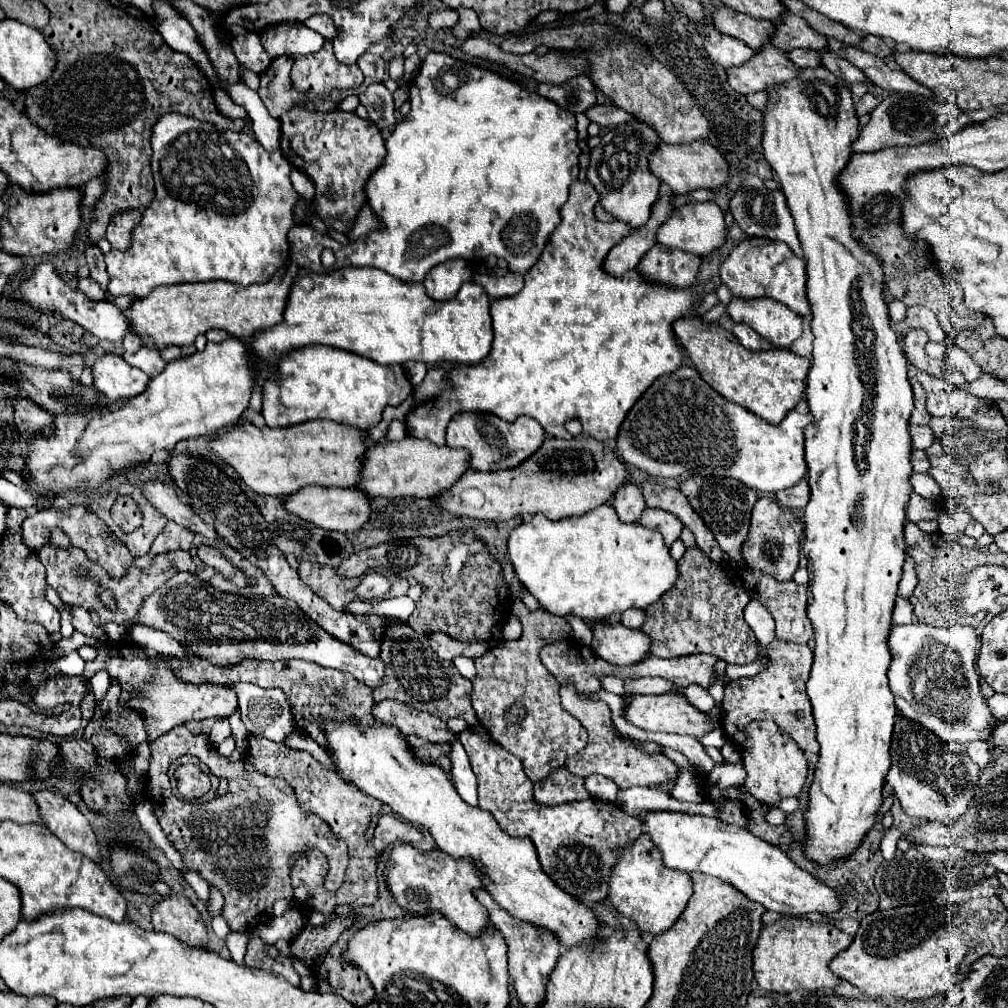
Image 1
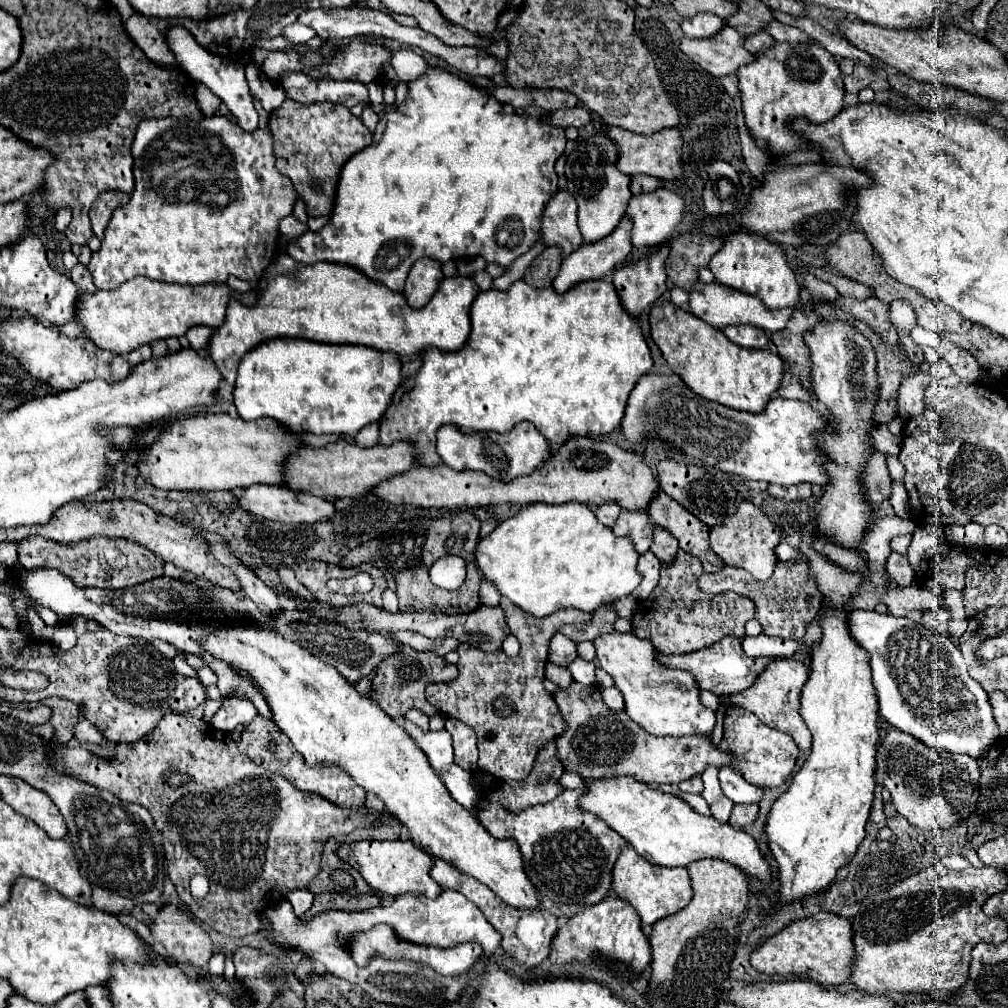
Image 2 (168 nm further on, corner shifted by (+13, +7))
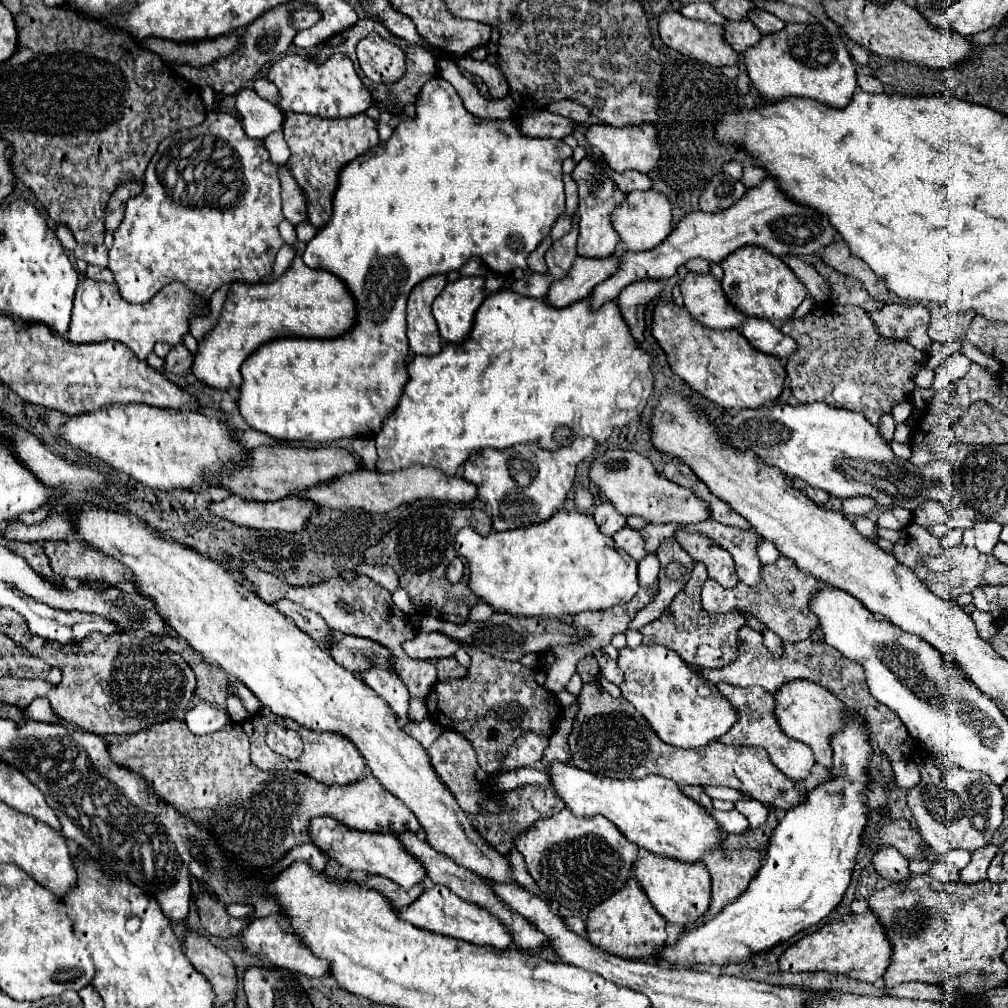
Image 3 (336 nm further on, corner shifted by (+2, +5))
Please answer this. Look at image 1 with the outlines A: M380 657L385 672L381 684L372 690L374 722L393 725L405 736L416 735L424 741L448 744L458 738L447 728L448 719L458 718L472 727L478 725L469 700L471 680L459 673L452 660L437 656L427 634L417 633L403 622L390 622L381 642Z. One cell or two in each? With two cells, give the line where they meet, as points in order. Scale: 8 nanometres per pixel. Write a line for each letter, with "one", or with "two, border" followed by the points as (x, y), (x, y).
A: two, border (373, 704), (384, 699), (398, 700), (419, 710), (430, 712), (445, 722)

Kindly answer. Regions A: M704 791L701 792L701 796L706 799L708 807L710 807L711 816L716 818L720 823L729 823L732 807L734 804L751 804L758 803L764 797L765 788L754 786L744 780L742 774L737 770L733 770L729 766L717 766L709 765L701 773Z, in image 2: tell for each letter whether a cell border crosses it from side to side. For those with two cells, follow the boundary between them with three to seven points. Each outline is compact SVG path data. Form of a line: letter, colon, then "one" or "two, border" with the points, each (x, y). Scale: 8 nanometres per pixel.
A: two, border (719, 768), (717, 772), (719, 787), (734, 803)

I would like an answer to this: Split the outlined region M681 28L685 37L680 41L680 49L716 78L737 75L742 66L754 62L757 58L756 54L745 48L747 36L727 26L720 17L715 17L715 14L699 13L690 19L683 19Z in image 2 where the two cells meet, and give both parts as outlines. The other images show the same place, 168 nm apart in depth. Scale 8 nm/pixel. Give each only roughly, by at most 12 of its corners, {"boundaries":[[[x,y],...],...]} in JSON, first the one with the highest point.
{"boundaries":[[[715,14],[683,19],[685,37],[706,39],[721,33],[726,23]],[[725,25],[712,38],[683,37],[679,46],[721,79],[757,55]]]}

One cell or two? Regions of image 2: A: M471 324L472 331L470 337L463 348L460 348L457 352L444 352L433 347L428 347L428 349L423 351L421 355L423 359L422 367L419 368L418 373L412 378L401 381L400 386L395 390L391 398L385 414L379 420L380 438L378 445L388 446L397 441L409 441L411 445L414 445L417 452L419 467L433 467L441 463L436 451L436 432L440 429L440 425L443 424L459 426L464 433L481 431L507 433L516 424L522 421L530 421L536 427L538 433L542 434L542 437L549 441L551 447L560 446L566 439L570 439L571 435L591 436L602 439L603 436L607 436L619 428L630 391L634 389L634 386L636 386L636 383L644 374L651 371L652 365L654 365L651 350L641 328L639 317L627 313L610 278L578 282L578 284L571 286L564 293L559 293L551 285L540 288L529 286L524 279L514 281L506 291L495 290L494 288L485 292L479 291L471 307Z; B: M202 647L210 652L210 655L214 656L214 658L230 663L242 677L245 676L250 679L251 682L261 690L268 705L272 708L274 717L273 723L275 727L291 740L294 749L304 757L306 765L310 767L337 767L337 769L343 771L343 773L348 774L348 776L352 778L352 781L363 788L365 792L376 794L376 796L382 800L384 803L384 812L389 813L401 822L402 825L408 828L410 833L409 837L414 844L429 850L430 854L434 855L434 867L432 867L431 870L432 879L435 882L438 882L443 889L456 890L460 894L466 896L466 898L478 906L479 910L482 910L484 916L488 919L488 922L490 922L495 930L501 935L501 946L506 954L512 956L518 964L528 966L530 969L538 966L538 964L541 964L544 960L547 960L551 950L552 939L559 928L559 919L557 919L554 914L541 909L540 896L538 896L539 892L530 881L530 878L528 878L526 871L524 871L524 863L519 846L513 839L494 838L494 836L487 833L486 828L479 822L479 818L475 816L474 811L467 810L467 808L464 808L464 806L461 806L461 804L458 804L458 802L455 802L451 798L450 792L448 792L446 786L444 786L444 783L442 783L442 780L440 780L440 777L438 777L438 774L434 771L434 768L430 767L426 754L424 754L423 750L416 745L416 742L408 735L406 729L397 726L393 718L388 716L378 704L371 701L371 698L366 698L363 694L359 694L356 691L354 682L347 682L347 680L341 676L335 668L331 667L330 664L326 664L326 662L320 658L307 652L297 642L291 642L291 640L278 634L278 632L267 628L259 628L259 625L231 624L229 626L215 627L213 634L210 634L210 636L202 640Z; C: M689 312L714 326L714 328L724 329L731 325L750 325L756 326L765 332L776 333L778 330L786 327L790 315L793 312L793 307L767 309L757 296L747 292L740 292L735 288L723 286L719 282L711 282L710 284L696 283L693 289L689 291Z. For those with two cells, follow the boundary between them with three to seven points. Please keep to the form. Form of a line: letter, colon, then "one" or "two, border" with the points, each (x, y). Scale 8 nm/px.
A: one
B: two, border (435, 858), (440, 857), (463, 873), (475, 877), (508, 905), (520, 909), (541, 909)
C: one

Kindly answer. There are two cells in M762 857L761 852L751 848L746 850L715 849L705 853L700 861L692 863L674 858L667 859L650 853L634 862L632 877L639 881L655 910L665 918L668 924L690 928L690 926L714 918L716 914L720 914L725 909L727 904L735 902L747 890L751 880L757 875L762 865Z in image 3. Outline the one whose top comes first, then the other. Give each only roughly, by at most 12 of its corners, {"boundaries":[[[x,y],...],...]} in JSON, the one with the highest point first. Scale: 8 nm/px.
{"boundaries":[[[715,849],[702,856],[712,878],[703,923],[747,890],[761,852]],[[650,853],[634,862],[655,910],[690,928],[710,908],[701,860]]]}

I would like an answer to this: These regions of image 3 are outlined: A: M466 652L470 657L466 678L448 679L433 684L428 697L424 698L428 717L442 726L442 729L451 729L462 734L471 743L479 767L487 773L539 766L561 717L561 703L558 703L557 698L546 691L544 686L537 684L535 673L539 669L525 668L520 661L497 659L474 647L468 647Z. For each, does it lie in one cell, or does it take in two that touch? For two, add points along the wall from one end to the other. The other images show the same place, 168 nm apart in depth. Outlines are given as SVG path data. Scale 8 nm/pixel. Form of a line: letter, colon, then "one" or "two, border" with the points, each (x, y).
A: two, border (549, 737), (533, 730), (522, 732), (508, 746), (508, 750), (501, 760), (501, 770)

